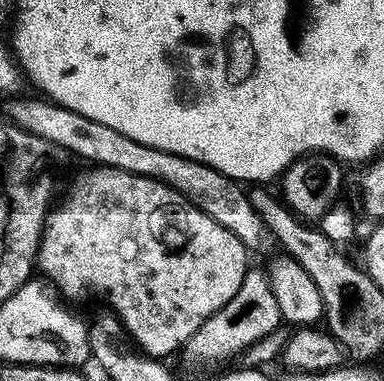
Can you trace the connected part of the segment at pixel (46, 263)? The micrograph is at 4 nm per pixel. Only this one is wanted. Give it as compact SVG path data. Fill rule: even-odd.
M92 167L89 169L89 173L82 174L73 183L68 198L61 205L59 202L49 212L44 222L44 234L40 237L40 250L36 256L39 272L44 272L45 274L41 274L59 292L61 289L65 293L65 295L63 294L65 298L76 297L79 293L86 292L87 289L97 289L98 292L105 293L108 296L109 303L112 304L111 312L119 318L123 332L125 334L128 332L140 344L139 352L151 358L167 358L167 353L174 352L179 345L180 348L187 346L188 340L194 335L194 331L198 331L198 327L202 327L202 323L206 323L206 319L210 319L210 315L214 315L222 307L226 307L226 303L230 303L230 299L234 299L234 295L238 295L238 287L242 287L242 279L246 279L250 268L250 262L248 262L250 250L242 244L237 235L232 234L226 227L222 227L222 224L215 222L210 215L189 202L183 193L172 189L166 182L143 177L140 174L128 173L122 169L107 167Z

